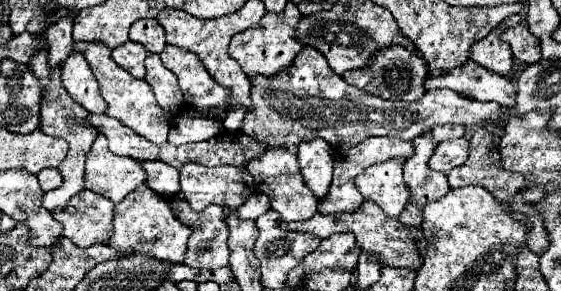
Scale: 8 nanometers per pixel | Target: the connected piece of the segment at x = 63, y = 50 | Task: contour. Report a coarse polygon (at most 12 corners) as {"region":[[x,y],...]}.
{"region":[[59,20],[47,28],[47,60],[59,68],[73,54],[71,24]]}

